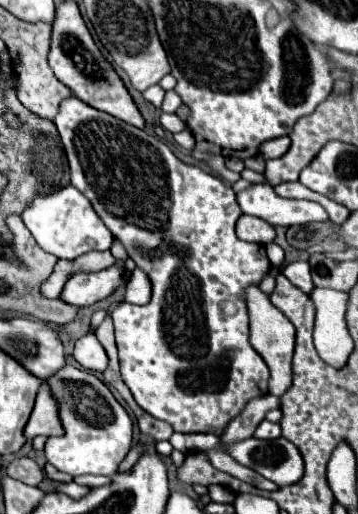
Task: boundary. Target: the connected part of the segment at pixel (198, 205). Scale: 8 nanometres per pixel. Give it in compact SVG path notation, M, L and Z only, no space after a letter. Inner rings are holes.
M69 97L59 105L59 113L55 117L55 125L59 129L63 147L65 147L65 155L69 161L69 169L71 169L71 185L77 187L93 205L95 213L99 215L99 219L109 227L109 231L113 233L113 237L125 247L127 255L135 261L135 265L149 277L151 287L153 287L153 297L146 305L133 305L129 303L120 303L111 313L114 325L114 334L117 349L119 349L119 365L121 365L121 379L123 383L131 389L137 405L141 409L145 409L149 415L163 419L167 423L173 425L175 431L181 433L217 433L221 435L225 431L225 427L229 425L231 419L235 419L243 407L249 403L249 399L253 397L261 397L267 393L267 379L269 379L269 369L265 365L265 361L261 359L261 355L257 355L257 351L251 347L249 343L249 319L247 319L247 305L245 305L245 287L249 285L259 285L261 279L265 277L265 273L269 271L271 263L265 255L265 247L259 243L247 243L241 241L235 235L235 223L237 219L243 215L239 205L237 205L237 197L235 191L223 183L223 179L195 167L195 165L187 165L181 159L177 159L171 149L159 141L157 137L145 133L143 129L137 129L117 117L111 117L103 111L97 111L93 107L89 107L87 103L83 103L77 97Z

